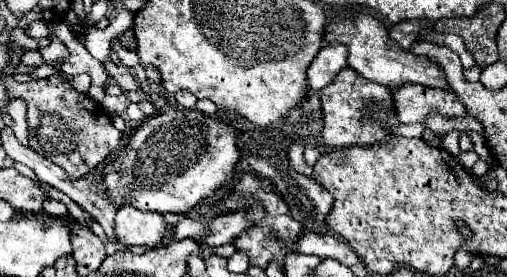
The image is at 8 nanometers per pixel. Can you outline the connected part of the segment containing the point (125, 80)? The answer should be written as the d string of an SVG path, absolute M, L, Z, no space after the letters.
M106 61L104 65L106 65L106 69L114 69L114 79L116 79L118 87L120 87L124 93L138 89L138 83L136 83L136 79L134 79L134 75L130 73L128 67L124 67L124 65L120 65L120 63L116 65L114 61Z

